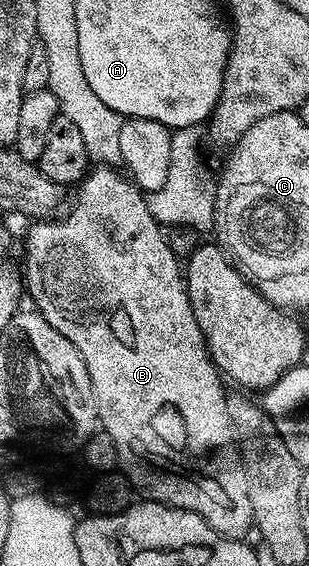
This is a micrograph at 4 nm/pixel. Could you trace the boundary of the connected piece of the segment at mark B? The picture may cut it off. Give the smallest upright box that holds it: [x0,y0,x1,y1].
[23,167,254,539]

